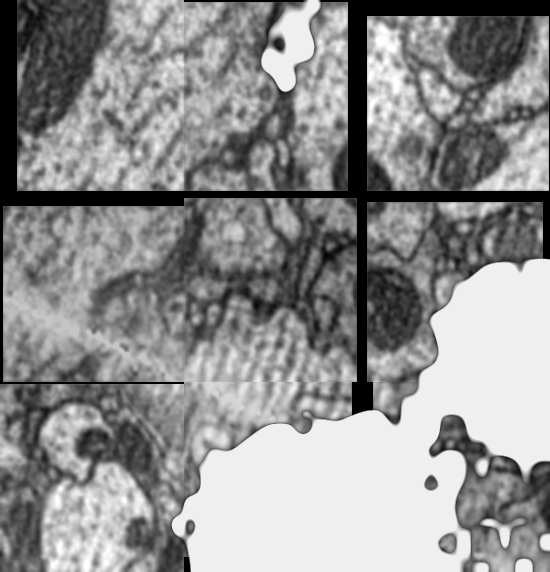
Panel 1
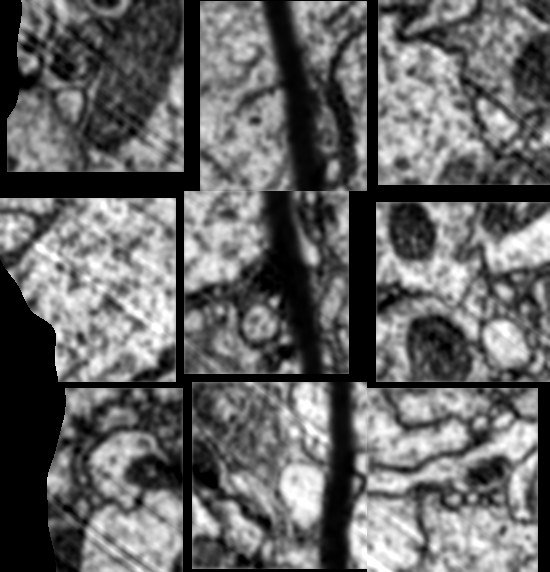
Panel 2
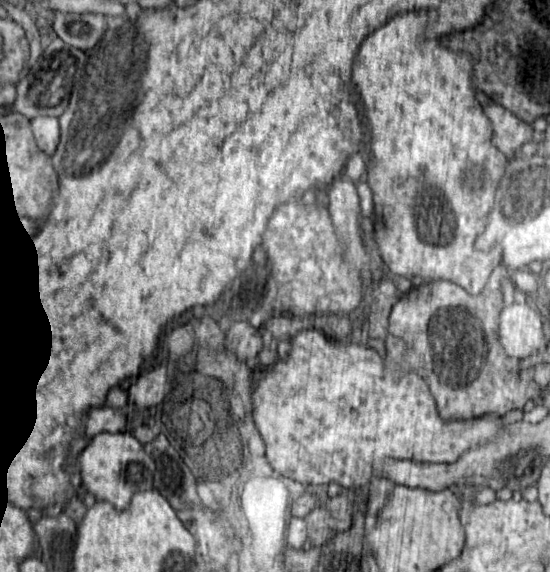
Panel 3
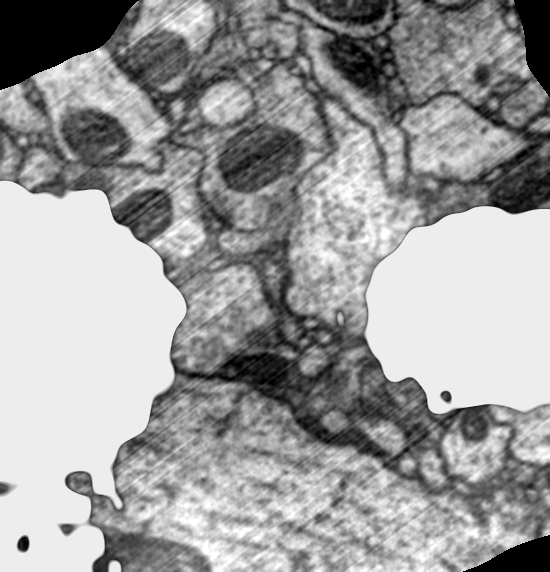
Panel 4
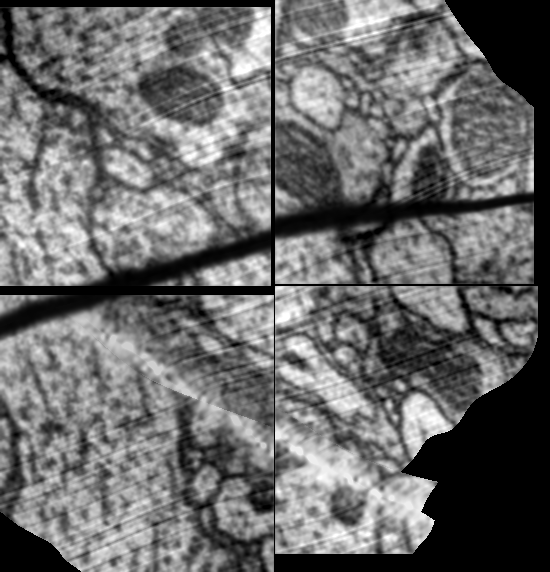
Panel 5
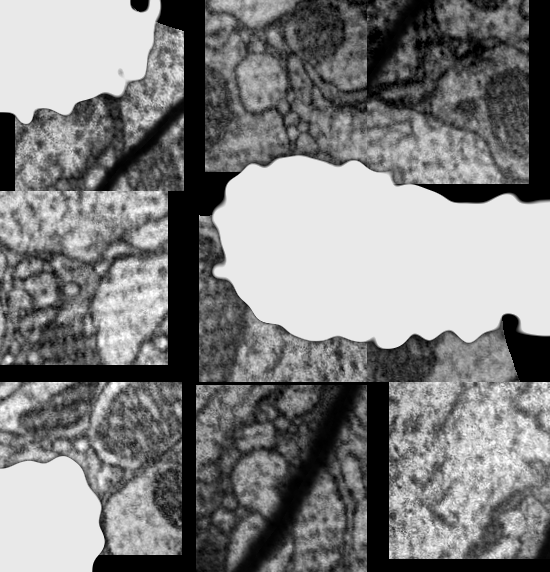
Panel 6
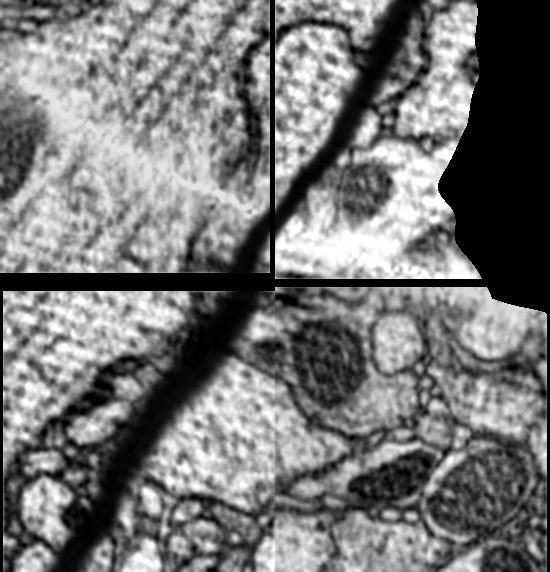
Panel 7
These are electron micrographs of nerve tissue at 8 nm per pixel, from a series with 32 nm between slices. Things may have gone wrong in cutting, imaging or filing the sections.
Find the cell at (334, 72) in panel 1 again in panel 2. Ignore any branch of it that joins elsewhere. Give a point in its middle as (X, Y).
(417, 170)

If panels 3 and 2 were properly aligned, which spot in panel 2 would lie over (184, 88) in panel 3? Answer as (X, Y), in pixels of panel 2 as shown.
(230, 79)

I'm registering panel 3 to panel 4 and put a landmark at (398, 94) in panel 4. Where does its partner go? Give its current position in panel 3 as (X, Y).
(476, 497)

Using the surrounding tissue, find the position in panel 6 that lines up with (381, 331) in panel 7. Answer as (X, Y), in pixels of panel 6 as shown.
(244, 71)

